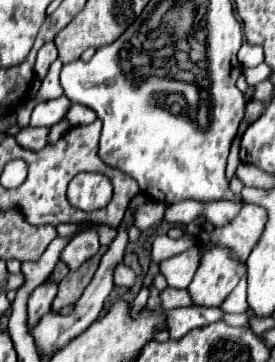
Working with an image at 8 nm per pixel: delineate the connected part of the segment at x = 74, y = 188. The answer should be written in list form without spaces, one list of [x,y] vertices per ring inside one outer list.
[[[80,173],[70,181],[68,187],[68,201],[82,209],[94,211],[104,207],[112,197],[112,185],[108,177],[100,173]]]

